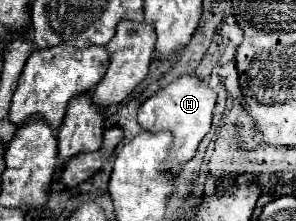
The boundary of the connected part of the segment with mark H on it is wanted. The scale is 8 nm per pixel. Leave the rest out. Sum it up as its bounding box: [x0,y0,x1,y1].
[138,75,216,169]

